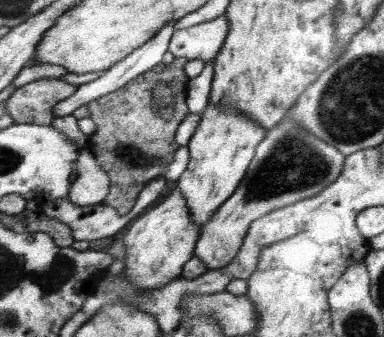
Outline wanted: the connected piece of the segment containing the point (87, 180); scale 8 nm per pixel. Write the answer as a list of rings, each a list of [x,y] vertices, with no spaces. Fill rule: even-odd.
[[[82,149],[80,160],[78,161],[77,174],[72,193],[68,196],[75,204],[79,206],[93,206],[95,204],[105,203],[112,189],[112,178],[109,173],[101,166],[97,160],[96,154],[90,149]]]

